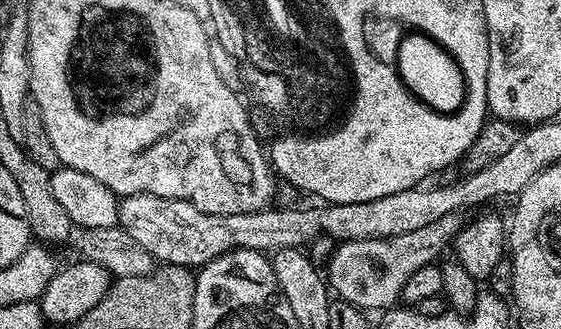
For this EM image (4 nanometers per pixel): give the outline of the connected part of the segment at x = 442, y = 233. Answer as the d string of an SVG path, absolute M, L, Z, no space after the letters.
M452 211L439 217L439 221L431 221L431 225L423 225L423 229L392 235L390 239L338 242L329 256L327 286L340 302L360 307L366 313L396 308L403 285L407 285L408 279L418 269L423 269L428 263L437 263L446 254L444 251L452 244L453 238L461 232L462 226L462 212Z

